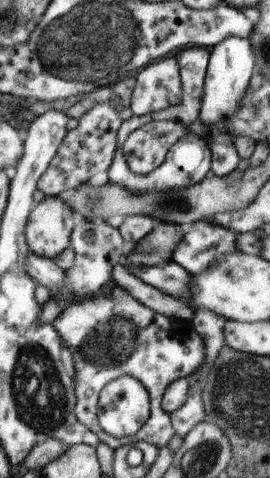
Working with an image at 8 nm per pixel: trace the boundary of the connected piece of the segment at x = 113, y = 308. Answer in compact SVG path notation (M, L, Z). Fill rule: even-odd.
M114 287L112 295L108 298L94 298L94 300L77 301L74 304L68 305L62 312L59 312L55 319L51 322L54 327L54 332L58 333L61 346L64 346L69 352L73 363L74 376L73 383L75 388L75 400L77 401L74 407L74 413L77 420L90 429L98 436L98 440L102 444L106 444L111 450L116 450L124 446L124 444L134 444L138 441L144 441L148 444L153 444L157 449L161 446L166 446L172 432L173 424L168 422L168 416L162 412L160 408L160 396L164 392L164 388L168 386L170 380L174 378L182 378L190 372L194 372L198 368L200 362L204 362L204 342L201 337L190 328L189 322L170 320L157 312L152 312L146 305L132 298L129 293L120 287ZM119 376L131 376L137 378L149 393L149 419L141 426L138 432L130 436L122 438L114 438L106 434L97 422L97 400L100 390L104 388L111 380Z

